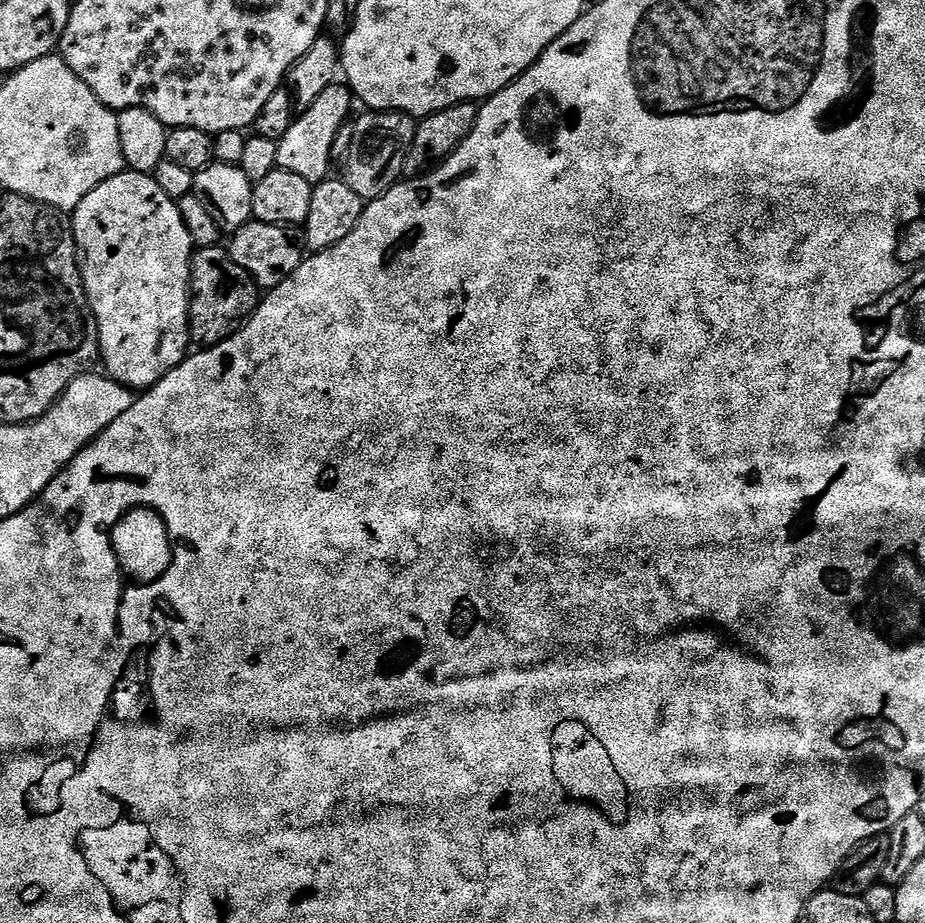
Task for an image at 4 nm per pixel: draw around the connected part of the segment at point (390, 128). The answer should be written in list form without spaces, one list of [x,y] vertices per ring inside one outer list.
[[[402,112],[363,113],[360,121],[353,123],[354,138],[348,156],[342,161],[342,178],[354,194],[358,194],[365,202],[377,200],[379,196],[390,191],[401,179],[406,162],[406,154],[410,150],[410,142],[416,133],[417,121]]]

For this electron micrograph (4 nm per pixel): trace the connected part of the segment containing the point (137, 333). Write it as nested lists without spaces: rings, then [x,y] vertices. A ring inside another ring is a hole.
[[[125,170],[119,172],[114,178],[106,178],[102,186],[94,186],[86,198],[71,213],[72,233],[76,239],[76,250],[80,258],[80,277],[84,280],[84,289],[88,295],[88,301],[92,307],[92,313],[98,326],[98,338],[100,339],[100,360],[103,371],[111,379],[133,390],[147,390],[153,388],[157,382],[170,370],[174,370],[190,352],[190,337],[188,334],[188,294],[192,286],[192,258],[194,245],[190,238],[190,230],[186,230],[186,222],[182,222],[182,214],[177,201],[170,198],[170,194],[162,191],[158,186],[155,175],[147,172],[133,172]]]

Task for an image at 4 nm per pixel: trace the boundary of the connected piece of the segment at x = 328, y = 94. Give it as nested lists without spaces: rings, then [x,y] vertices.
[[[337,82],[326,86],[314,106],[303,109],[293,120],[290,130],[278,141],[278,168],[290,170],[290,174],[299,174],[300,177],[306,178],[314,186],[320,181],[329,179],[330,172],[328,167],[334,164],[331,156],[331,150],[334,147],[334,138],[338,135],[338,130],[344,124],[349,123],[354,105],[354,97],[351,88],[347,83]]]

